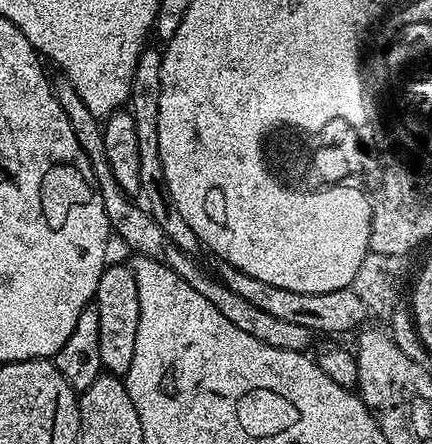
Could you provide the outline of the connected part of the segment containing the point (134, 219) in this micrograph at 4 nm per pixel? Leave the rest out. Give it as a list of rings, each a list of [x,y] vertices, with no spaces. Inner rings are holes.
[[[55,74],[50,77],[50,81],[57,102],[61,102],[61,110],[65,110],[65,118],[69,118],[69,126],[73,126],[73,134],[77,134],[77,142],[81,142],[81,150],[85,150],[85,154],[93,166],[93,174],[103,199],[105,214],[107,221],[111,224],[112,233],[116,237],[119,235],[129,247],[135,249],[133,251],[145,256],[154,256],[162,264],[169,266],[169,270],[173,270],[181,278],[185,278],[185,282],[189,282],[189,286],[193,286],[193,290],[197,290],[197,294],[201,294],[201,298],[213,302],[213,306],[217,306],[217,310],[221,310],[221,314],[225,314],[225,318],[229,318],[229,322],[233,322],[233,326],[237,326],[237,330],[257,338],[257,342],[265,342],[265,346],[277,346],[277,350],[306,353],[307,347],[313,340],[313,334],[309,329],[271,316],[265,310],[257,310],[257,306],[250,304],[246,298],[240,298],[239,295],[233,294],[233,290],[226,288],[222,281],[212,273],[211,277],[198,264],[200,262],[198,259],[186,256],[180,248],[173,246],[173,242],[169,242],[169,238],[165,238],[165,230],[161,230],[161,226],[157,226],[157,222],[153,222],[153,218],[149,218],[142,203],[136,202],[128,196],[125,190],[121,190],[121,186],[117,186],[117,178],[113,178],[113,170],[109,170],[109,162],[105,158],[103,125],[100,117],[95,116],[93,110],[89,110],[89,106],[85,106],[85,102],[81,102],[81,94],[77,94],[73,82],[69,82],[66,76]]]

